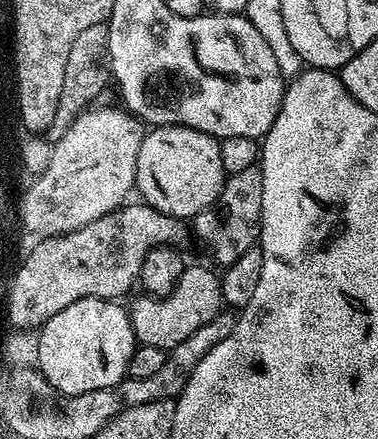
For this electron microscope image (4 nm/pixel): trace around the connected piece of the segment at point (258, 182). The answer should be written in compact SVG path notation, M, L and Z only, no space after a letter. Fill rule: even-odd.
M258 166L244 168L244 172L229 175L222 185L220 196L210 209L192 219L192 234L206 249L215 267L232 265L248 248L258 246L262 236L262 205L264 204L264 176ZM194 226L194 230L193 230Z

